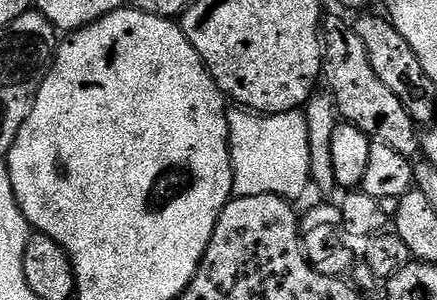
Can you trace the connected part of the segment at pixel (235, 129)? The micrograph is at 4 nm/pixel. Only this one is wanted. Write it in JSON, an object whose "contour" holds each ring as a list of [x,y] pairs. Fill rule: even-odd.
{"contour":[[[247,109],[230,116],[231,166],[235,168],[237,187],[243,195],[278,195],[292,197],[306,189],[311,178],[311,134],[306,114],[302,110],[286,111],[280,115],[252,113]]]}

